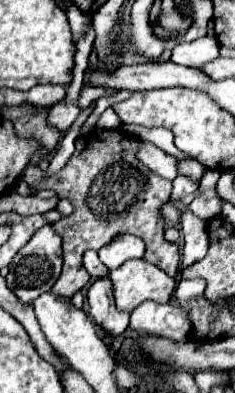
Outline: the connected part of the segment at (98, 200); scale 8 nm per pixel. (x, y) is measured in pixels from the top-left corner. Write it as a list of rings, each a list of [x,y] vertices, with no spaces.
[[[91,130],[77,138],[77,148],[69,162],[53,176],[45,178],[39,166],[29,164],[19,180],[27,184],[37,184],[41,189],[55,190],[59,198],[69,198],[73,204],[73,214],[63,216],[53,224],[55,232],[63,238],[63,272],[53,286],[53,294],[71,298],[81,290],[91,276],[83,268],[83,252],[99,250],[109,244],[119,234],[133,234],[145,242],[147,260],[171,278],[179,274],[179,248],[163,238],[165,220],[161,216],[161,206],[171,196],[171,182],[155,176],[149,168],[139,164],[135,152],[139,152],[141,140],[129,136],[121,130]]]

